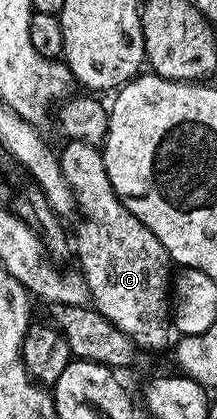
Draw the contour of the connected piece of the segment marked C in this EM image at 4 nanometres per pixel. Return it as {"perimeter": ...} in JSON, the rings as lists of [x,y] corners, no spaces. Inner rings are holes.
{"perimeter":[[[68,140],[66,144],[63,153],[61,149],[58,154],[59,166],[75,197],[75,209],[83,216],[83,222],[79,225],[79,238],[73,241],[73,253],[79,256],[78,268],[87,283],[90,304],[98,313],[105,315],[113,327],[133,339],[136,350],[163,349],[167,340],[169,345],[173,337],[169,308],[169,294],[173,289],[172,259],[165,247],[161,247],[161,239],[157,239],[157,235],[153,235],[153,231],[149,231],[149,227],[145,227],[137,215],[130,213],[113,191],[100,146],[75,140]]]}

